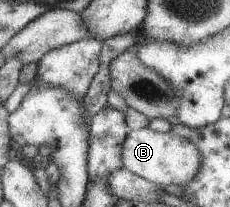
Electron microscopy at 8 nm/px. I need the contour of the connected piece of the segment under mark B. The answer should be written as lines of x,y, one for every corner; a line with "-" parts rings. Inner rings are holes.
148,127
131,130
123,142
121,159
124,168
162,188
170,184
188,184
200,170
200,149
189,139
170,130
159,133

